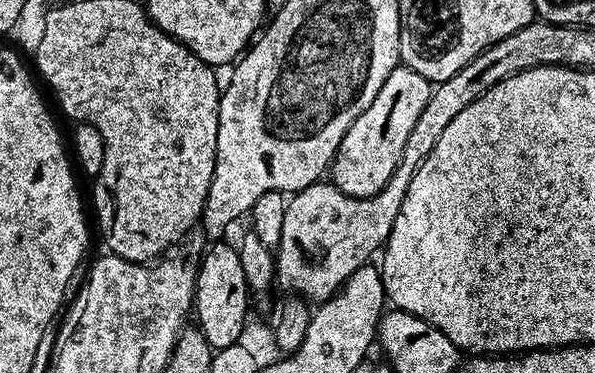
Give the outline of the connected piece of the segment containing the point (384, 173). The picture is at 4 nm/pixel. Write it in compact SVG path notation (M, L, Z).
M401 64L394 72L390 72L385 84L378 90L378 95L370 102L370 107L354 120L336 150L330 167L333 185L342 193L355 198L369 198L381 191L397 167L407 137L426 108L433 89L424 76L406 65Z

